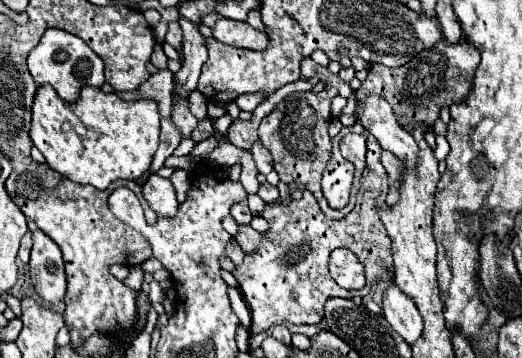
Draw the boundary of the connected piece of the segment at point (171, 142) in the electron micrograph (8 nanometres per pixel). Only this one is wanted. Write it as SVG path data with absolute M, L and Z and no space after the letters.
M167 118L167 120L163 120L161 122L161 144L159 144L159 148L157 148L157 152L155 152L155 156L153 156L153 160L151 160L151 166L149 166L149 176L151 174L155 174L159 168L163 168L163 164L165 164L165 160L173 154L173 150L179 146L179 140L181 140L181 136L179 136L179 132L177 132L177 128L171 124L171 120Z

